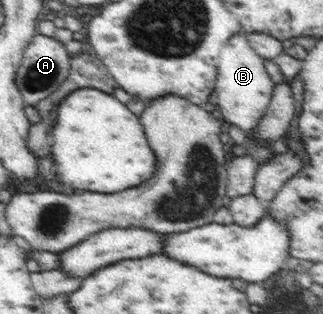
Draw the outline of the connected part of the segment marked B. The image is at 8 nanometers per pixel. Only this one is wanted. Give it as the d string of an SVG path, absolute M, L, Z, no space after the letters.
M244 32L233 34L222 46L217 65L215 80L216 96L218 96L217 114L226 120L226 124L240 127L246 132L246 154L263 165L271 161L276 155L272 152L271 144L259 144L253 140L253 130L257 122L264 116L271 101L275 83L264 67L262 58L248 43Z

